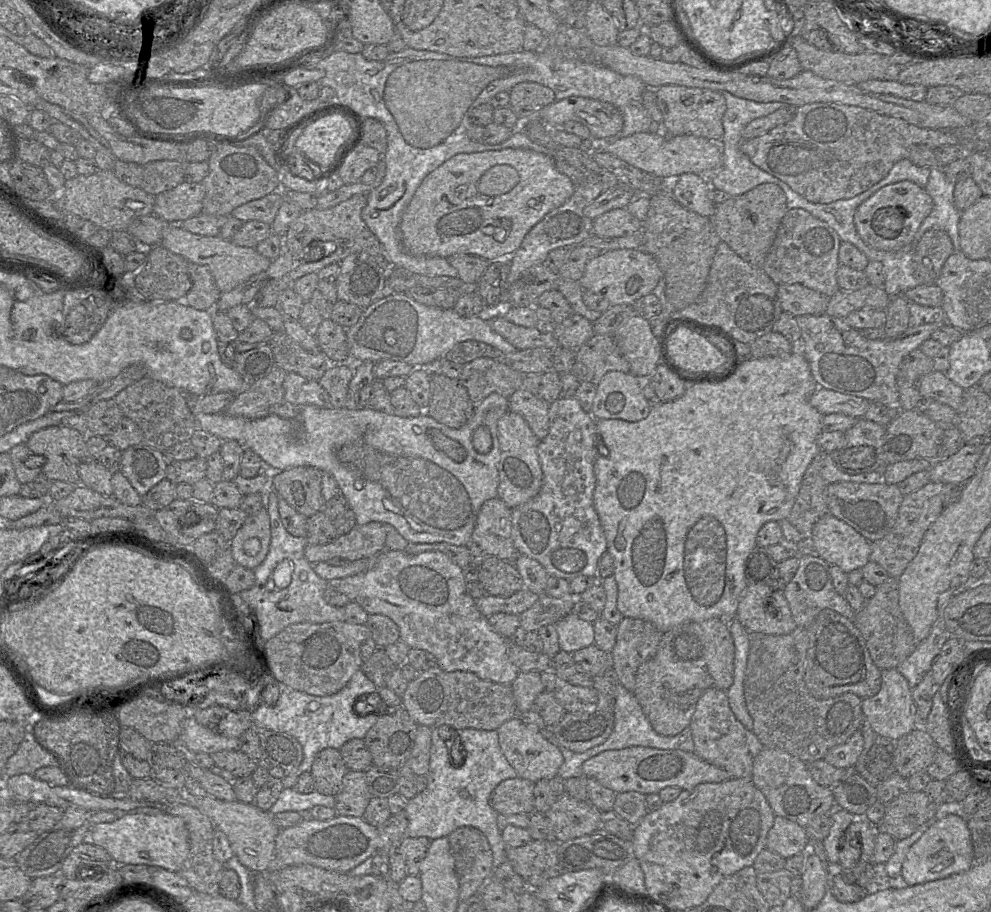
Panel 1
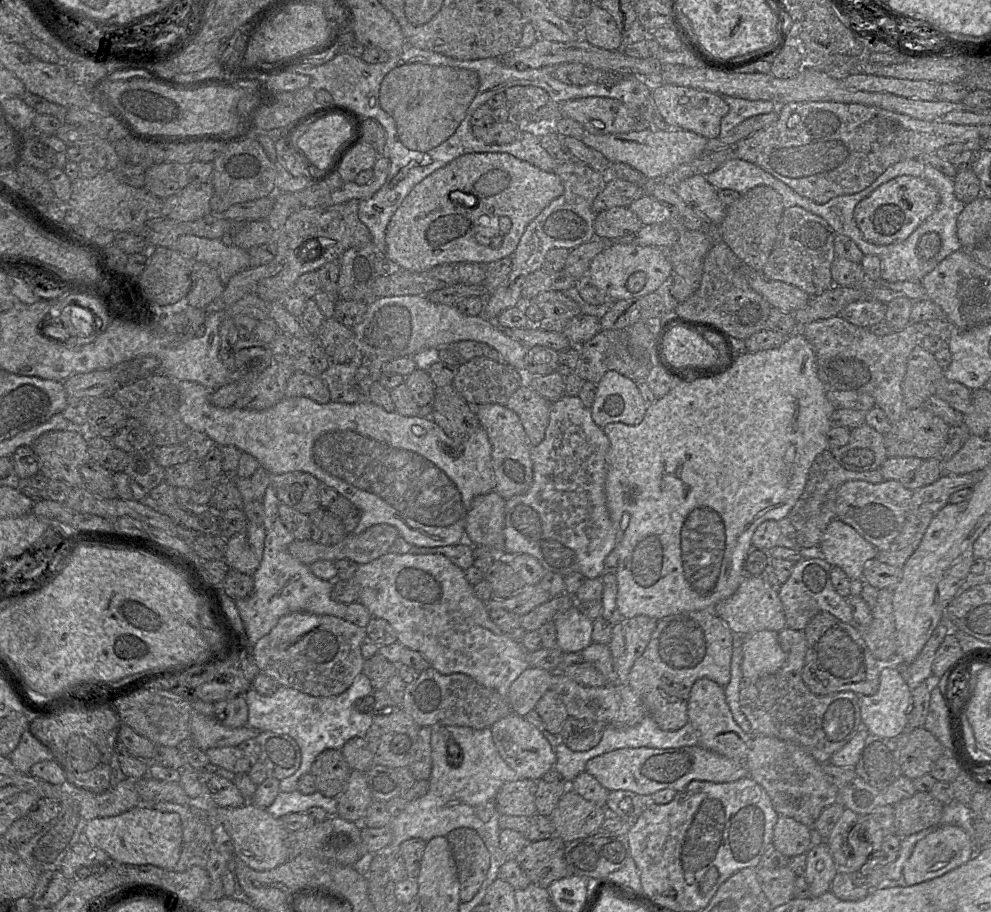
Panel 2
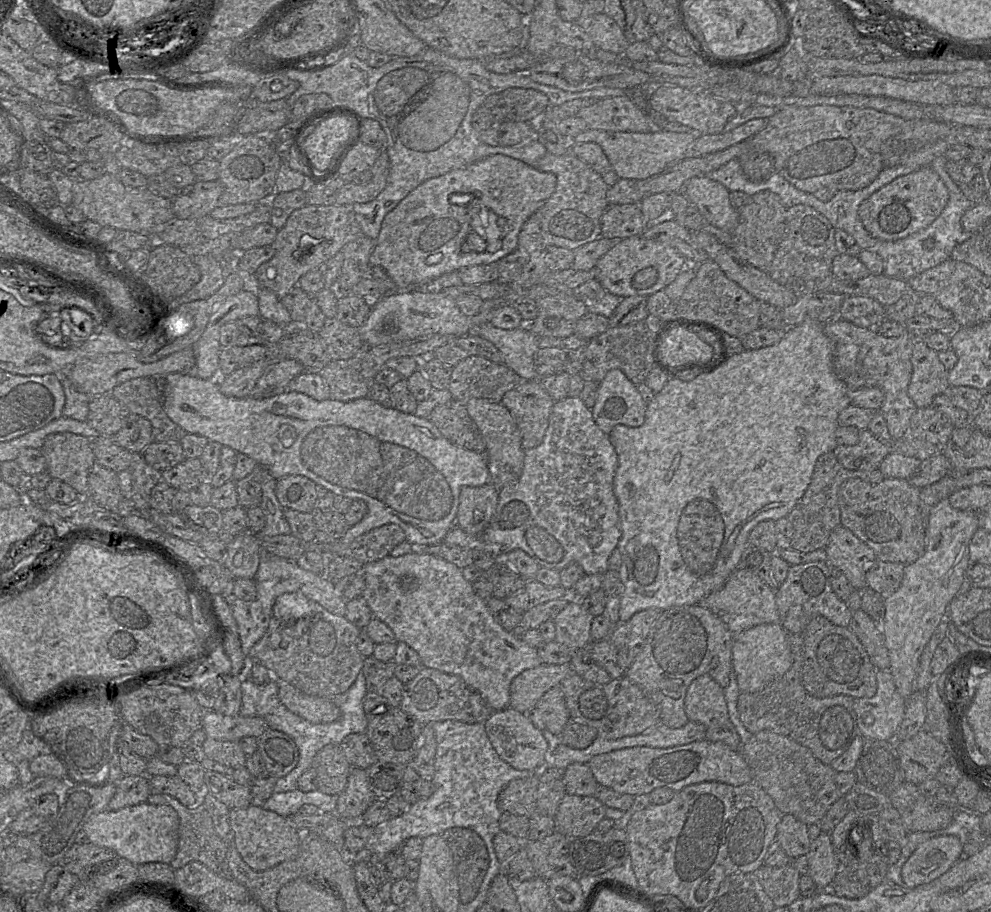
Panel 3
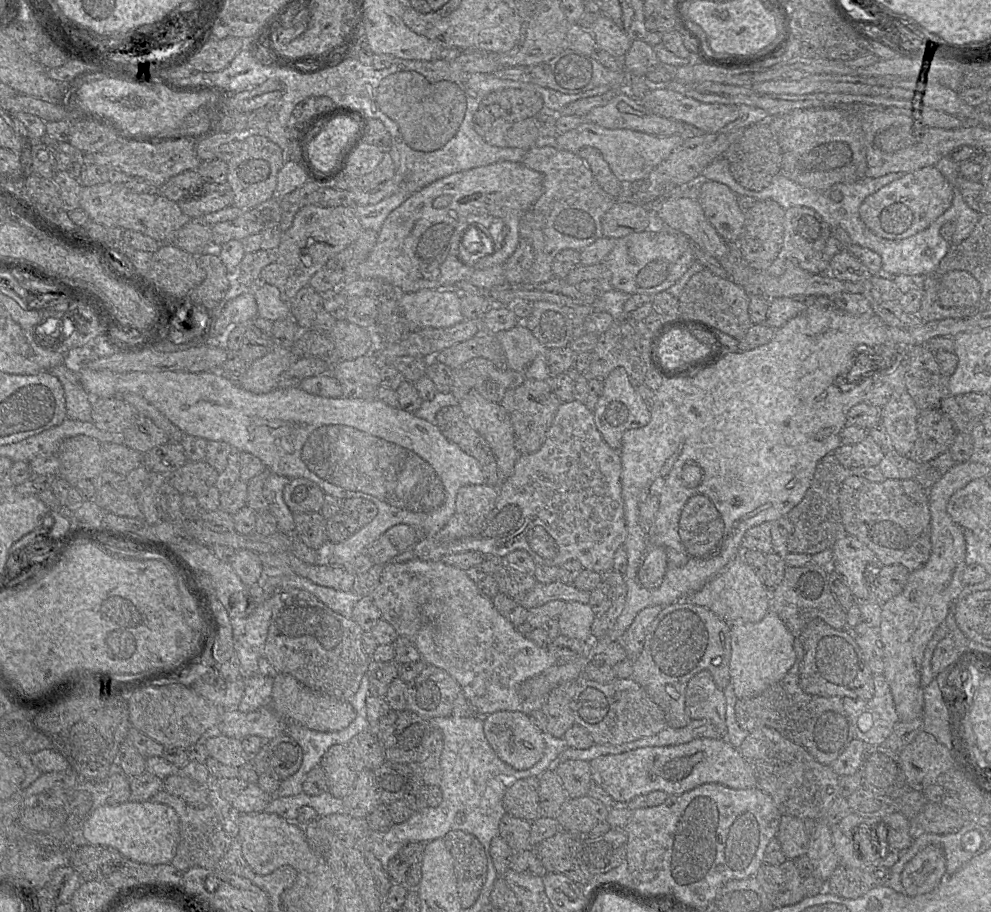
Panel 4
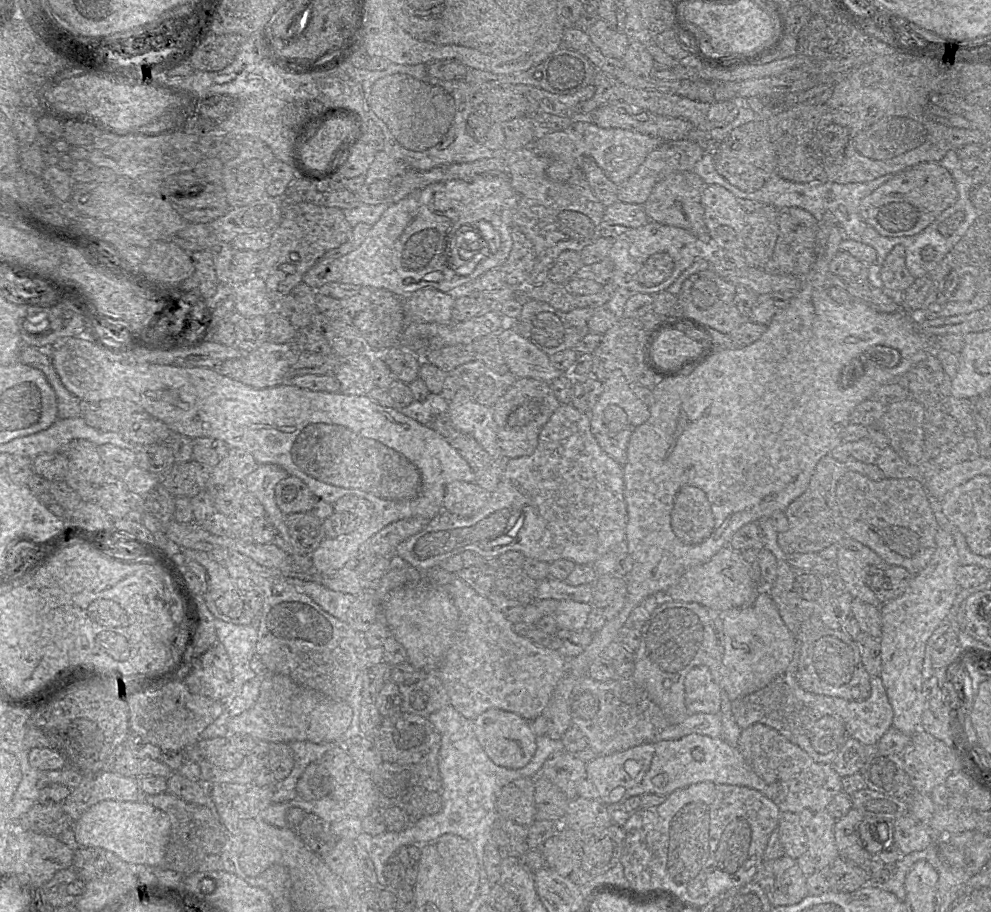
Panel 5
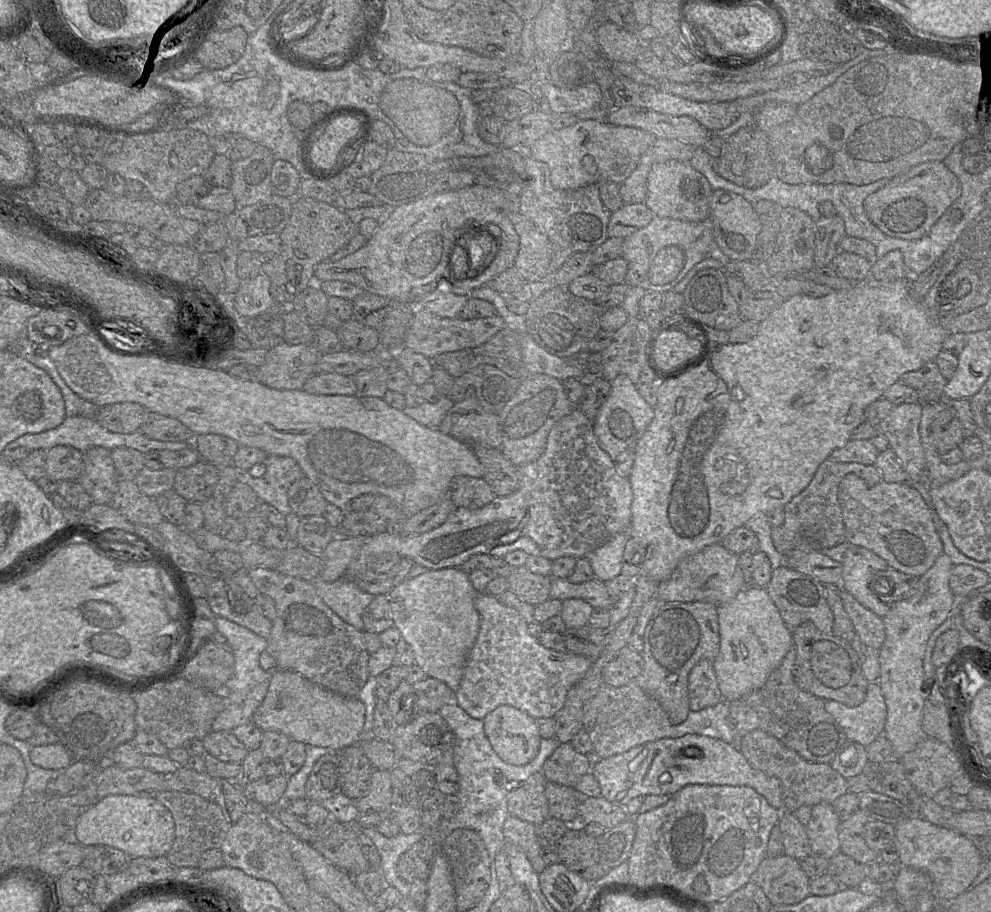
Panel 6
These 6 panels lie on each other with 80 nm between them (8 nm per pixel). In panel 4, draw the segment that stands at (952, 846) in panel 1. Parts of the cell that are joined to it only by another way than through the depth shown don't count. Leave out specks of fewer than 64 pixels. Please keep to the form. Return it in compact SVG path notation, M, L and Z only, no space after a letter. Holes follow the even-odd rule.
M935 845L921 849L905 866L901 881L905 894L917 896L933 891L946 876L946 858Z

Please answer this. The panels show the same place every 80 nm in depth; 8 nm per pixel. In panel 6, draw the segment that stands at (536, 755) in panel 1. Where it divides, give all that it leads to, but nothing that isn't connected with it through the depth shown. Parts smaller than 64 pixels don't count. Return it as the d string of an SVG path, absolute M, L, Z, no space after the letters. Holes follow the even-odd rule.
M501 705L484 717L483 724L493 751L503 762L524 766L536 757L541 737L536 719L525 711Z

